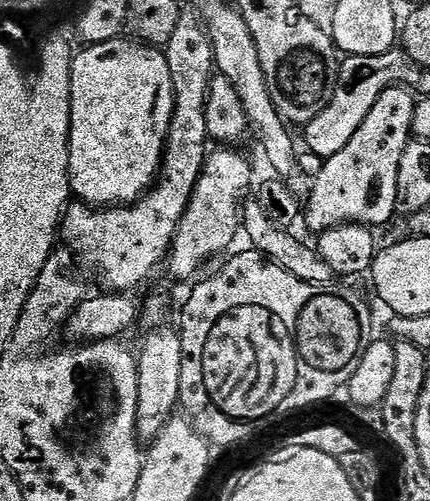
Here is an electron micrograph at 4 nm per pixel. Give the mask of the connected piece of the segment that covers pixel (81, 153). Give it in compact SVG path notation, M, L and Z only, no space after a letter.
M109 40L108 42L100 42L99 44L91 44L81 49L82 53L77 53L72 62L72 90L70 91L70 145L68 146L68 166L70 167L70 190L71 193L81 203L100 208L113 208L115 206L129 206L136 200L142 199L151 188L154 187L161 171L162 171L162 156L166 153L166 139L170 133L170 123L174 117L174 83L172 82L172 74L168 70L168 62L166 61L166 53L161 47L143 44L137 40Z

